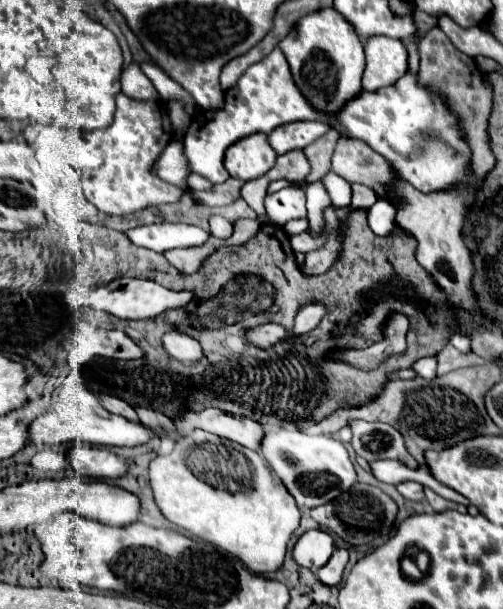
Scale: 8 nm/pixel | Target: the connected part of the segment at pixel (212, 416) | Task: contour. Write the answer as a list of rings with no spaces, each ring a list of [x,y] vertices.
[[[206,408],[202,412],[186,412],[180,420],[174,420],[174,424],[180,434],[186,434],[194,428],[202,428],[206,432],[234,440],[252,450],[258,450],[260,440],[264,438],[264,430],[258,422],[242,418],[242,416],[240,418],[232,416],[216,408]]]

